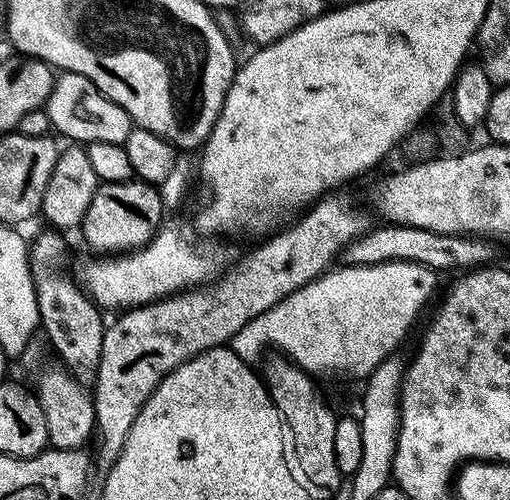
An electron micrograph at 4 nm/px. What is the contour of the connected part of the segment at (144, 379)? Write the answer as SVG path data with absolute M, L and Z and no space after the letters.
M337 192L318 198L301 216L294 226L255 247L233 271L230 269L212 284L126 309L106 325L97 381L91 386L97 421L97 455L92 455L91 466L98 475L111 472L135 416L172 370L203 352L229 344L249 320L328 271L338 261L341 250L371 226L368 216L349 206Z

